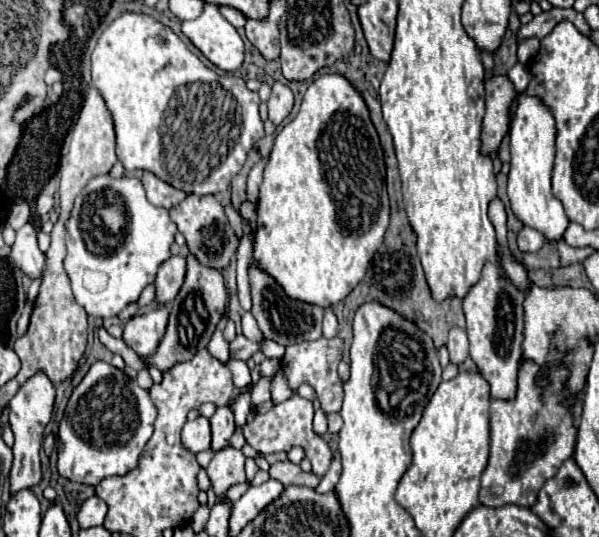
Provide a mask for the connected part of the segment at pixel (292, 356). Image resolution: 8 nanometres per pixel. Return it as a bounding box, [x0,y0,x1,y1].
[281,337,343,413]

